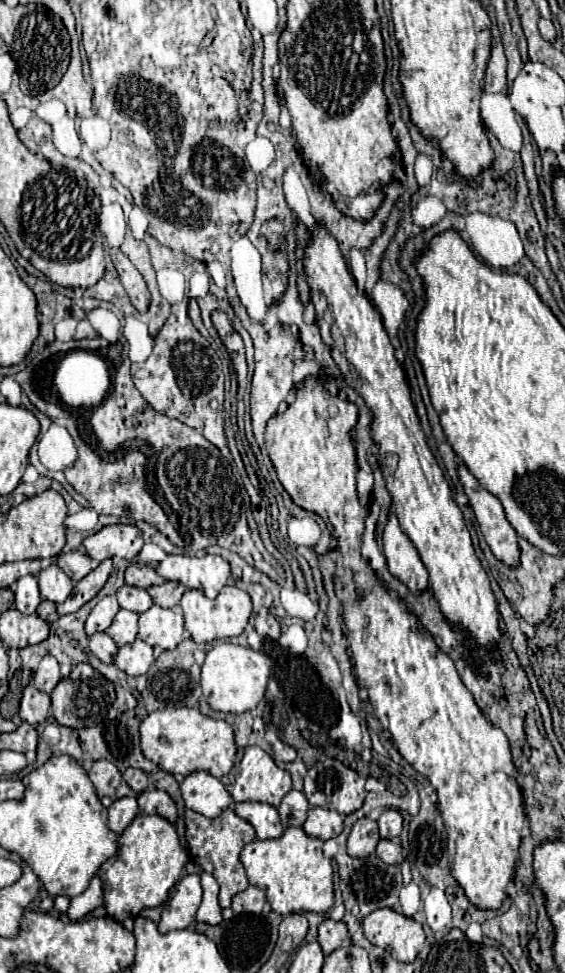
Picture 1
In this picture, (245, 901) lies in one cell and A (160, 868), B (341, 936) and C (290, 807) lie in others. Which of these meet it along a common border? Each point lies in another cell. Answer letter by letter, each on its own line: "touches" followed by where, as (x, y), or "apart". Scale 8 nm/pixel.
A: apart
B: apart
C: apart

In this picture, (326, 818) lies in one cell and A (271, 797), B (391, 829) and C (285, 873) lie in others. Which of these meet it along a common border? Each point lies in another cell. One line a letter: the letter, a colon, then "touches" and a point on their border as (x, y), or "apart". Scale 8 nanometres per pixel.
A: apart
B: apart
C: touches (311, 836)

